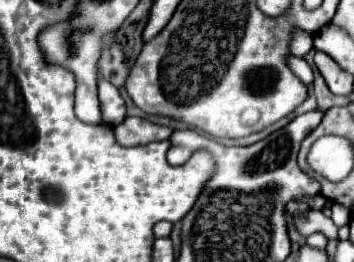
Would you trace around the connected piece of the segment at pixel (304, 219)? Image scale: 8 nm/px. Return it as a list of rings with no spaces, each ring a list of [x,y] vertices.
[[[310,209],[302,217],[294,217],[294,227],[302,237],[308,237],[312,233],[322,233],[326,235],[328,241],[338,239],[338,227],[332,223],[330,217],[322,215],[322,211],[316,211],[316,209]]]

